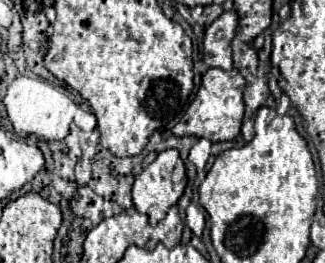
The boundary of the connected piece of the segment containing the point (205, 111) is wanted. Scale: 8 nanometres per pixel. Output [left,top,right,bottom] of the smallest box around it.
[174,68,244,142]

